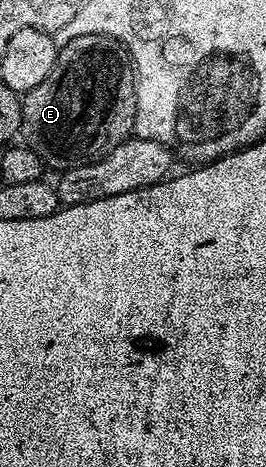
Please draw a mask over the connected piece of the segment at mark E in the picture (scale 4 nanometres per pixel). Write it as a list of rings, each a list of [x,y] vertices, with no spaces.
[[[79,35],[59,48],[54,69],[46,73],[46,81],[42,81],[42,85],[34,85],[34,89],[27,91],[22,99],[19,138],[23,146],[38,153],[45,168],[57,167],[60,173],[98,162],[115,147],[125,143],[135,130],[136,76],[129,60],[122,54],[120,44],[107,35]]]

